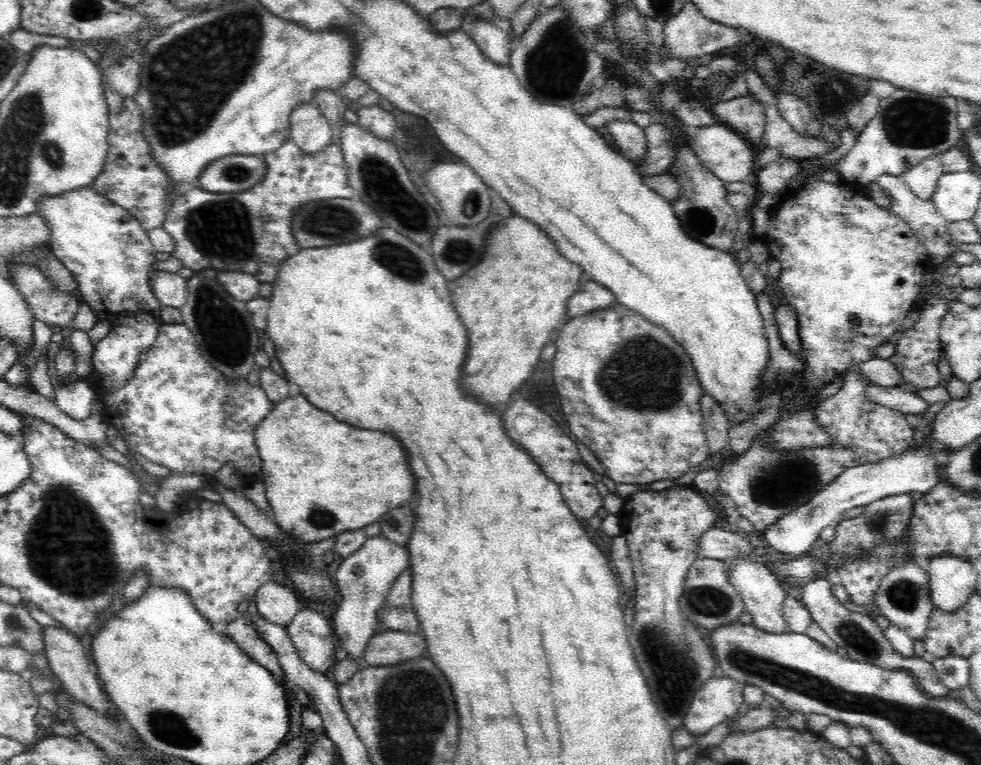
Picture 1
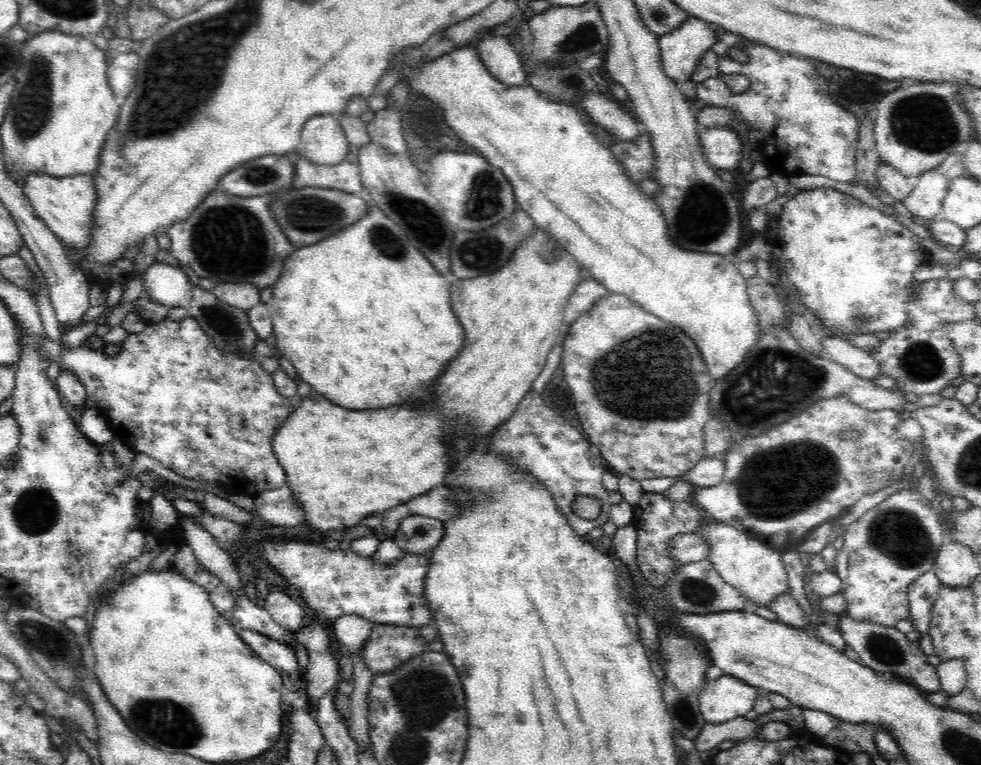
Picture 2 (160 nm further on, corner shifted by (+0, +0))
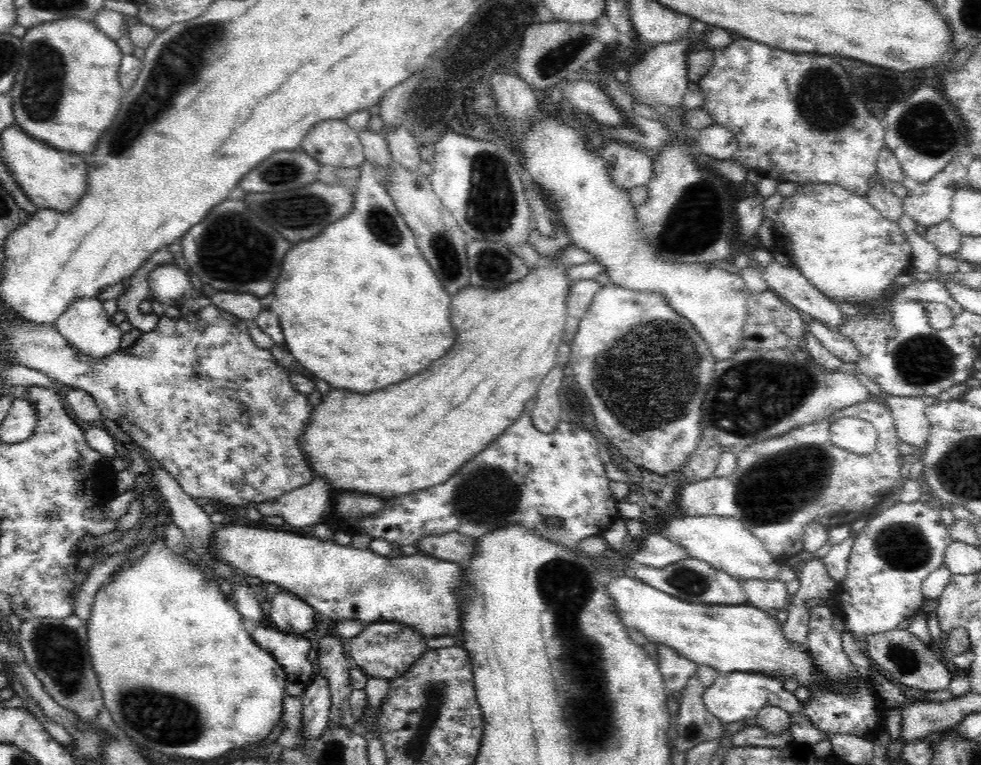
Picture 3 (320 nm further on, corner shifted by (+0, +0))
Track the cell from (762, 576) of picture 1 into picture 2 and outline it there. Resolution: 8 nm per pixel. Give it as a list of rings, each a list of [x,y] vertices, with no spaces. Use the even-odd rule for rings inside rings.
[[[722,521],[702,522],[694,534],[701,534],[710,548],[707,560],[712,562],[720,577],[734,586],[755,606],[767,606],[780,594],[789,592],[789,577],[782,563],[782,550],[769,547],[747,531],[735,529]]]

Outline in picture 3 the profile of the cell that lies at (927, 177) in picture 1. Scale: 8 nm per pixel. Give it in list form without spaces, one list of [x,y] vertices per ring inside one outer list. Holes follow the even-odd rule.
[[[936,178],[920,184],[911,184],[908,196],[902,198],[904,215],[918,225],[928,228],[949,220],[954,196],[951,186],[944,186]]]

